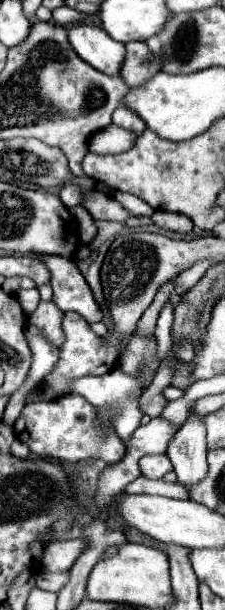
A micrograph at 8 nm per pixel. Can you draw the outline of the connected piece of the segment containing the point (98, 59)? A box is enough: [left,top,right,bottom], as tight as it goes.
[67,23,125,77]

